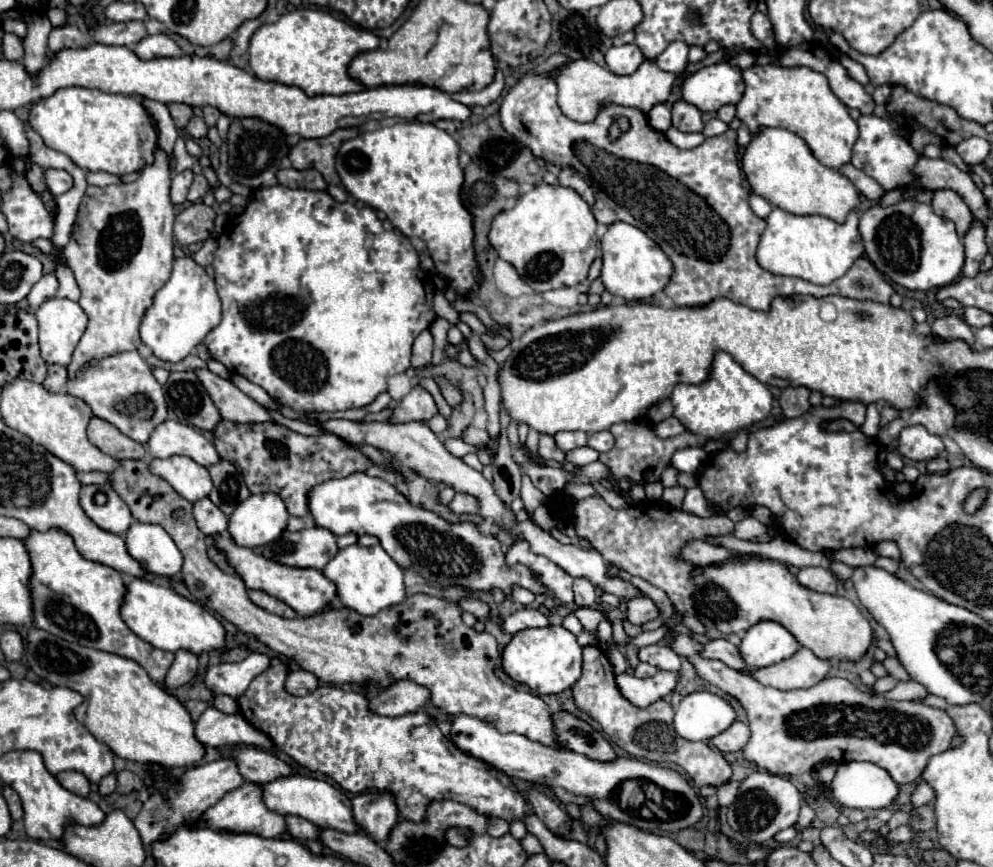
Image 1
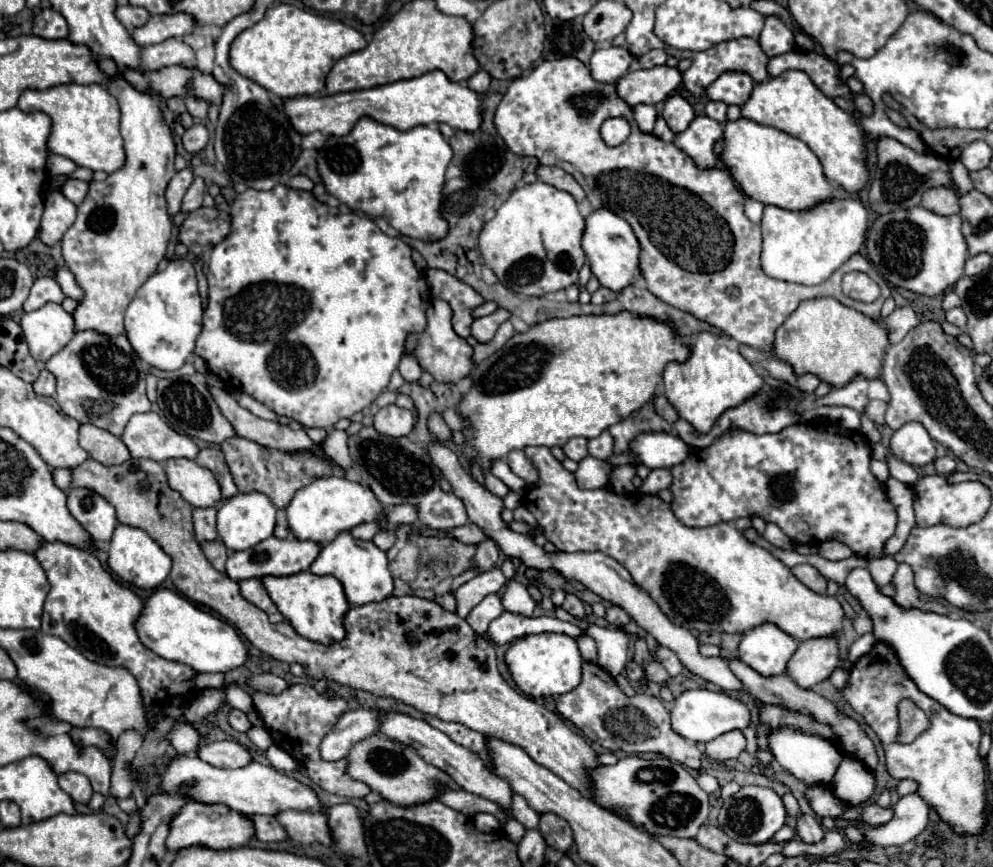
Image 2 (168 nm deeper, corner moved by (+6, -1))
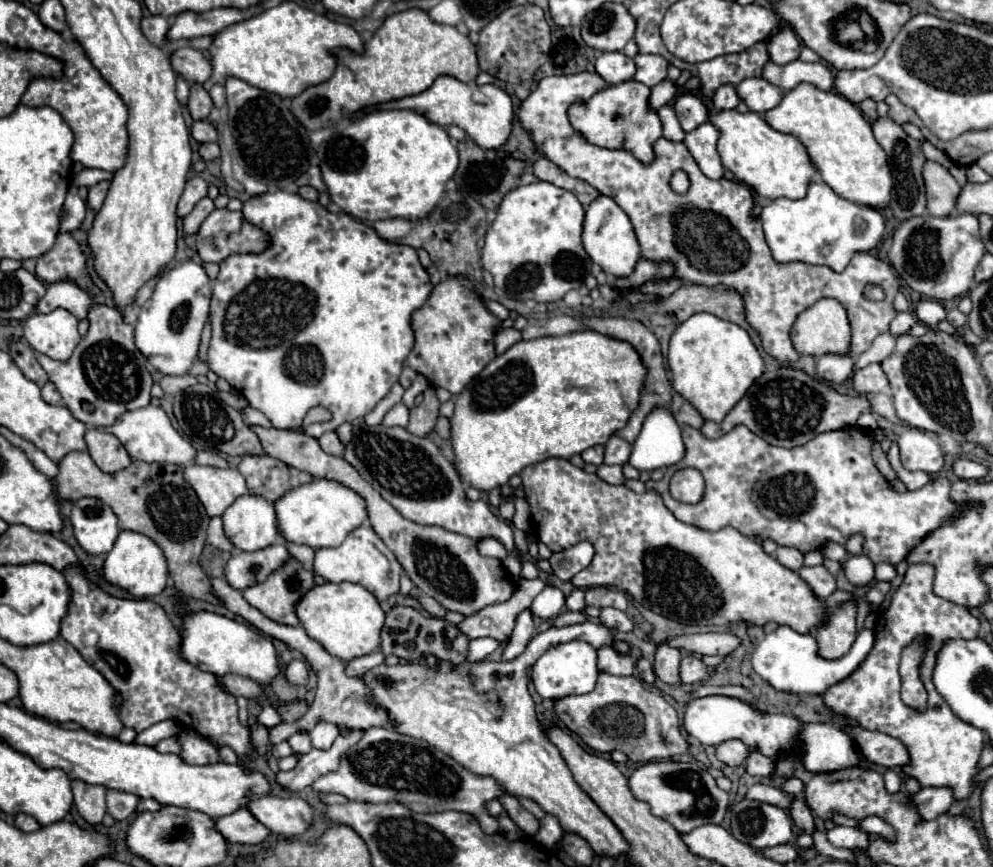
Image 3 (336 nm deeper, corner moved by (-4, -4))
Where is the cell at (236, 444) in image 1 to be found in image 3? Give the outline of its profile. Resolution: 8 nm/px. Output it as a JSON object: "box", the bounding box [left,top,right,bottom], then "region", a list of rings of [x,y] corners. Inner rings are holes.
{"box":[238,454,314,502],"region":[[[268,454],[242,456],[238,464],[240,474],[246,478],[250,494],[262,496],[270,502],[280,500],[288,490],[310,484],[314,478],[308,472],[296,470]]]}

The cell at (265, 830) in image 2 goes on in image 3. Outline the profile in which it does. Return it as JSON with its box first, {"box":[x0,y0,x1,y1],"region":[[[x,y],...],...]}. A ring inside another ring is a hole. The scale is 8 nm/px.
{"box":[216,808,270,844],"region":[[[244,808],[230,816],[218,818],[216,828],[228,842],[240,844],[262,844],[270,836],[270,830]]]}

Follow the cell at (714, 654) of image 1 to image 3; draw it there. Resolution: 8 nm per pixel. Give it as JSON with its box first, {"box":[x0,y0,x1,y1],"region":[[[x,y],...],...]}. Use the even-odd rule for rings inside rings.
{"box":[844,724,908,768],"region":[[[858,724],[844,726],[844,732],[854,738],[862,756],[872,764],[894,768],[894,766],[904,766],[908,762],[908,752],[906,752],[904,744],[892,736],[866,730]]]}

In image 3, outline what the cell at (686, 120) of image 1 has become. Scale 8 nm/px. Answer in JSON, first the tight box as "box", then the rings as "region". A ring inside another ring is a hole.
{"box":[674,92,708,132],"region":[[[682,92],[674,102],[676,116],[680,120],[680,126],[684,132],[692,132],[700,124],[708,120],[708,110],[702,104],[702,100],[692,92]]]}

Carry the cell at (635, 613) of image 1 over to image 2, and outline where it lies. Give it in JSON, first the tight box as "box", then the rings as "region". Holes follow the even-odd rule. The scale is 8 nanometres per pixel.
{"box":[604,605,630,627],"region":[[[610,605],[608,609],[606,609],[606,617],[604,617],[610,625],[614,625],[614,627],[624,627],[628,621],[630,621],[630,617],[628,617],[628,613],[624,611],[624,609],[620,609],[620,607],[616,607],[616,605]]]}

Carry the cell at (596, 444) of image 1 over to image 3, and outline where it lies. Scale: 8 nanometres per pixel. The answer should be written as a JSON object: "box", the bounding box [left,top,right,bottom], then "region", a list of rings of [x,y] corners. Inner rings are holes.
{"box":[604,436,630,464],"region":[[[612,436],[606,444],[606,452],[604,452],[604,464],[626,464],[630,458],[630,444],[618,436]]]}

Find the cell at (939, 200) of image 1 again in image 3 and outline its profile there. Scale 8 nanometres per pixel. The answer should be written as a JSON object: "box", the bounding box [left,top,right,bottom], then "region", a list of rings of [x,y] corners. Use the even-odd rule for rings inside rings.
{"box":[924,162,960,216],"region":[[[926,162],[924,182],[926,182],[926,210],[932,216],[952,216],[956,212],[960,186],[950,176],[950,172],[940,164]]]}

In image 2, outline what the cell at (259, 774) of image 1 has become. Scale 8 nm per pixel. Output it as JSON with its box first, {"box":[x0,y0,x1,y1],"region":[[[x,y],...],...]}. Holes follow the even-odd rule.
{"box":[196,741,252,767],"region":[[[216,741],[216,743],[202,743],[196,751],[196,755],[214,765],[214,767],[244,767],[248,765],[252,759],[250,759],[250,753],[238,745],[236,741]]]}

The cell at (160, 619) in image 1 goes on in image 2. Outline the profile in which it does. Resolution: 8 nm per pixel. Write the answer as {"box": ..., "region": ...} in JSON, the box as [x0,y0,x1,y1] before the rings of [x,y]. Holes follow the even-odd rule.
{"box":[136,589,248,673],"region":[[[158,589],[150,595],[136,629],[140,641],[150,651],[168,661],[190,665],[198,673],[228,673],[230,669],[242,667],[248,659],[248,647],[232,625],[194,607],[188,599],[168,589]]]}

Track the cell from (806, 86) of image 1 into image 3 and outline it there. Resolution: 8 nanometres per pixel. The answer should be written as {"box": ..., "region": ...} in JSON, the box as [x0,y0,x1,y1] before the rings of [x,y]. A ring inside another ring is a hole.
{"box":[764,82,894,208],"region":[[[802,82],[796,88],[792,88],[790,92],[786,92],[784,98],[780,100],[780,104],[764,114],[764,120],[774,130],[796,136],[806,146],[814,166],[818,168],[818,174],[834,192],[838,192],[838,196],[842,196],[850,202],[856,202],[856,204],[872,206],[872,208],[888,206],[894,184],[892,184],[892,176],[890,176],[890,166],[886,164],[886,152],[882,152],[882,146],[874,140],[872,128],[864,120],[860,108],[856,104],[852,104],[844,96],[838,96],[836,92],[824,92],[824,90],[816,88],[814,84]]]}

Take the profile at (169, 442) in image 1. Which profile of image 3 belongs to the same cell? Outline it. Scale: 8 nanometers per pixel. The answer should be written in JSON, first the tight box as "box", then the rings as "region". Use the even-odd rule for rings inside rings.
{"box":[104,404,198,466],"region":[[[150,404],[150,408],[126,412],[126,416],[122,416],[122,420],[118,420],[118,424],[114,424],[114,428],[104,428],[104,430],[112,432],[124,444],[124,448],[128,450],[128,454],[134,460],[166,462],[166,464],[178,464],[178,466],[188,466],[188,464],[194,464],[194,460],[196,460],[198,450],[172,428],[166,412],[152,404]]]}

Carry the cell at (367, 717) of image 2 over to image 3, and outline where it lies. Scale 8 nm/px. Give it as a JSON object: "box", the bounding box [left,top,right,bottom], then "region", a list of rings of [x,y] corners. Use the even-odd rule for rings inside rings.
{"box":[276,730,362,790],"region":[[[348,730],[348,734],[340,734],[334,744],[328,750],[318,750],[312,748],[308,754],[304,754],[298,760],[298,766],[290,772],[278,772],[276,774],[276,782],[288,790],[304,790],[306,786],[310,786],[318,776],[334,772],[338,768],[338,762],[342,760],[342,756],[354,746],[358,744],[358,740],[362,738],[362,730]]]}

